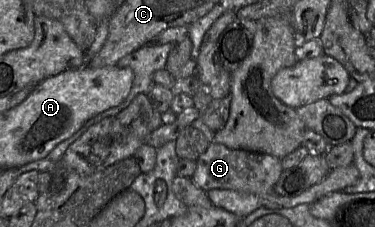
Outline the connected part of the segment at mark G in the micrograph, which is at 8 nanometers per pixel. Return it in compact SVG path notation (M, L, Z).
M211 142L206 151L196 160L196 169L191 180L206 193L212 189L234 190L258 196L263 207L278 208L274 185L283 172L281 159L274 156L242 149L230 149Z

